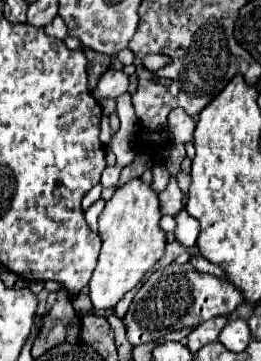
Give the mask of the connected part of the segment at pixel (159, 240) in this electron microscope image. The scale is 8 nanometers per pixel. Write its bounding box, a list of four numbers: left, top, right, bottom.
[89,178,165,310]

